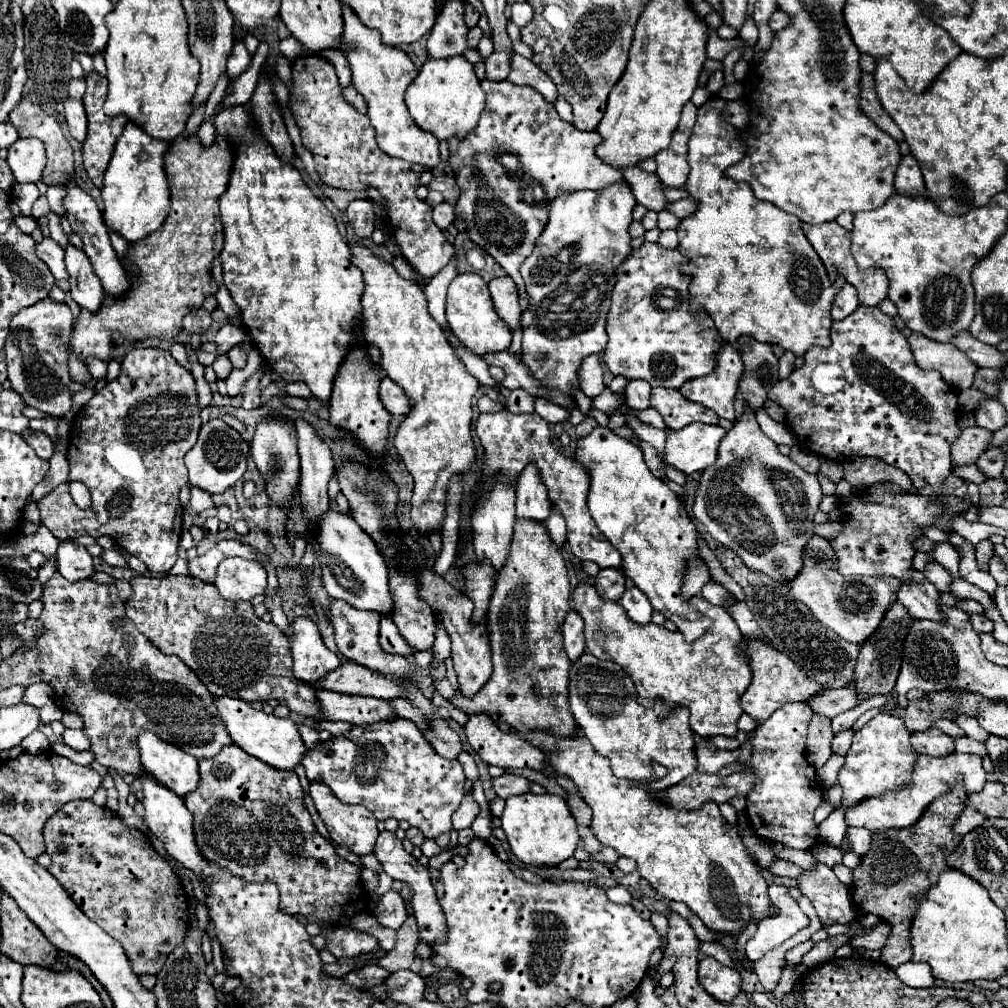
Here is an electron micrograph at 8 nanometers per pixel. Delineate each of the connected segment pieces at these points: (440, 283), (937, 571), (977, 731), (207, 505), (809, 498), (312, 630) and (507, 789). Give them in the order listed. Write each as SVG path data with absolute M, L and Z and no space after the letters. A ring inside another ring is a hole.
M454 255L450 259L450 263L434 277L430 279L426 285L424 285L424 295L426 295L426 301L428 301L428 309L430 309L430 315L444 327L448 329L448 323L446 323L446 317L444 317L444 301L446 301L446 289L450 285L450 281L458 275L458 257Z
M930 561L926 567L924 567L924 573L930 577L930 581L932 581L932 585L936 585L936 589L940 589L940 591L948 591L948 585L950 585L950 573L940 565L940 563L936 563L936 561Z
M954 713L952 715L952 721L968 735L968 737L972 737L972 739L976 739L976 741L986 741L988 739L988 735L990 733L986 733L984 729L980 729L980 725L976 725L976 719L972 719L970 715L964 715L964 713Z
M190 485L190 511L192 513L202 513L206 509L212 509L214 501L212 495L196 485Z
M746 407L744 415L734 421L732 429L722 439L716 465L702 473L702 479L696 487L692 513L704 525L704 529L722 547L738 555L746 567L762 571L774 581L790 581L790 577L802 569L802 549L812 535L814 513L818 511L820 499L822 489L818 477L800 469L790 461L790 457L784 457L776 443L762 433L754 411Z
M296 617L292 621L290 651L296 679L312 683L316 689L320 689L320 677L340 665L340 657L324 645L320 631L310 617Z
M512 773L492 779L492 785L500 799L508 799L512 795L522 795L530 791L530 781L522 775L512 775Z

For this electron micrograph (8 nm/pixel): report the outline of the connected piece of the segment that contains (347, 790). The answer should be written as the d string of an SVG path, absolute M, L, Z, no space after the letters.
M402 717L372 725L352 725L346 735L332 737L302 755L310 781L326 781L332 793L352 805L364 805L376 819L394 817L418 827L426 837L438 837L452 829L452 813L464 795L464 771L458 761L442 759L424 739L422 731Z

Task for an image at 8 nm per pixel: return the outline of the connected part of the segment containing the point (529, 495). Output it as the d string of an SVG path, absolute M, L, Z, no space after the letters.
M534 463L526 465L516 481L516 517L528 517L536 521L546 521L550 515L552 503L548 497L548 489L540 479L540 471Z

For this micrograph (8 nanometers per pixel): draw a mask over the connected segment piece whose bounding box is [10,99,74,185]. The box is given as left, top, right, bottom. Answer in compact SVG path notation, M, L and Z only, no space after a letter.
M22 99L10 113L10 121L16 125L20 137L38 137L46 145L48 165L42 175L44 183L66 183L66 179L74 175L72 147L56 117L44 113L40 105L30 99Z

